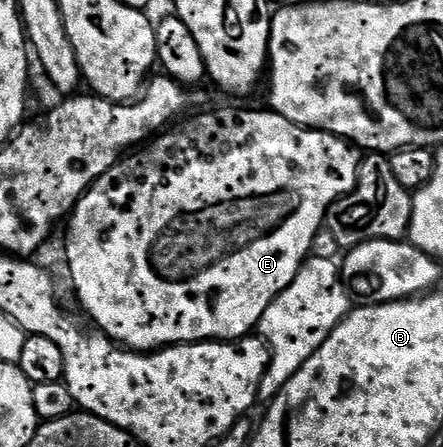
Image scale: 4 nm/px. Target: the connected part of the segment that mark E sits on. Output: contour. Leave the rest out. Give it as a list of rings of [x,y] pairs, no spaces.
[[[218,108],[215,112],[188,116],[157,133],[137,150],[123,155],[117,164],[90,185],[68,217],[70,229],[66,232],[66,264],[70,267],[70,280],[83,310],[94,319],[93,327],[97,331],[115,344],[136,352],[152,352],[172,344],[197,344],[203,340],[233,342],[251,335],[257,329],[264,310],[268,310],[271,302],[293,282],[311,255],[312,238],[316,238],[325,225],[326,211],[335,200],[347,196],[358,185],[359,149],[340,136],[320,132],[316,128],[301,128],[299,124],[288,122],[288,118],[279,112],[269,110],[249,112],[246,108]]]

